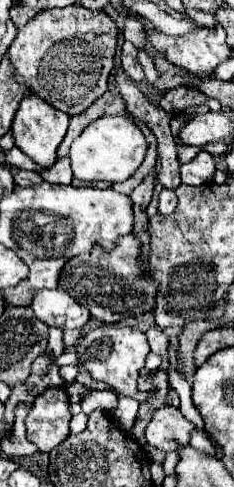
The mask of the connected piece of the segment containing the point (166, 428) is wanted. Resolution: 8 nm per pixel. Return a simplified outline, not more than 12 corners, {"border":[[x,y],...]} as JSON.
{"border":[[160,407],[146,441],[164,451],[190,443],[194,423],[178,407]]}

